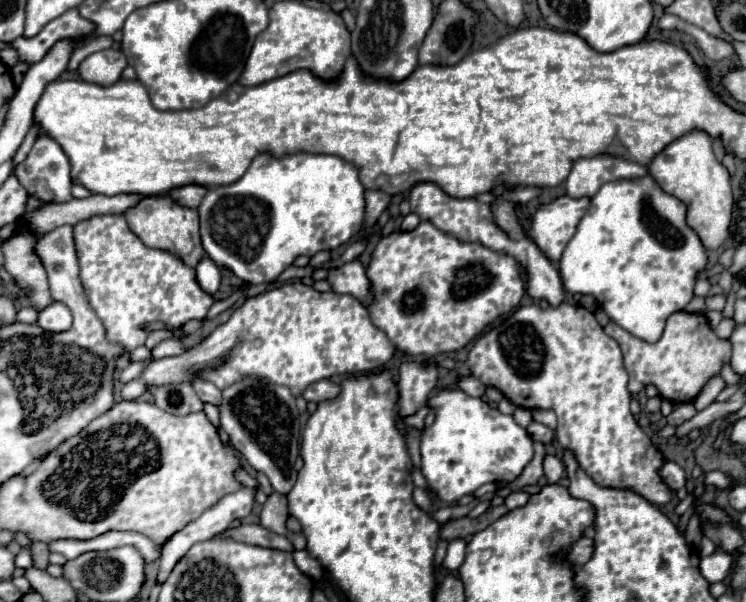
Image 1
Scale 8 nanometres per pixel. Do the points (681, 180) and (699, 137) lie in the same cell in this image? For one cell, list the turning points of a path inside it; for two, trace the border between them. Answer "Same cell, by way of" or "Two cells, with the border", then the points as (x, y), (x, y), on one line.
Same cell, by way of (684, 180)

